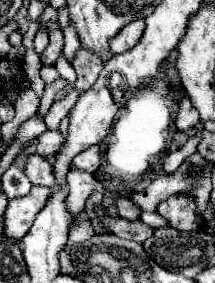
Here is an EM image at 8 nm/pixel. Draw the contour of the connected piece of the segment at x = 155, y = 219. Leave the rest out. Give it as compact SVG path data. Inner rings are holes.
M142 212L140 215L140 221L154 229L169 226L167 220L161 217L157 212Z

